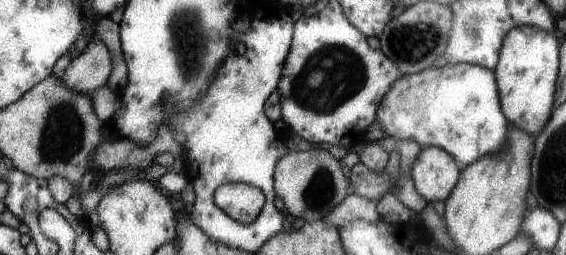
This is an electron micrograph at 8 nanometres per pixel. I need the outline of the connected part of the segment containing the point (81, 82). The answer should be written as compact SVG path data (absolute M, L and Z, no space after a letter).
M93 40L63 71L64 83L74 91L92 93L108 84L113 74L113 54L100 40Z

